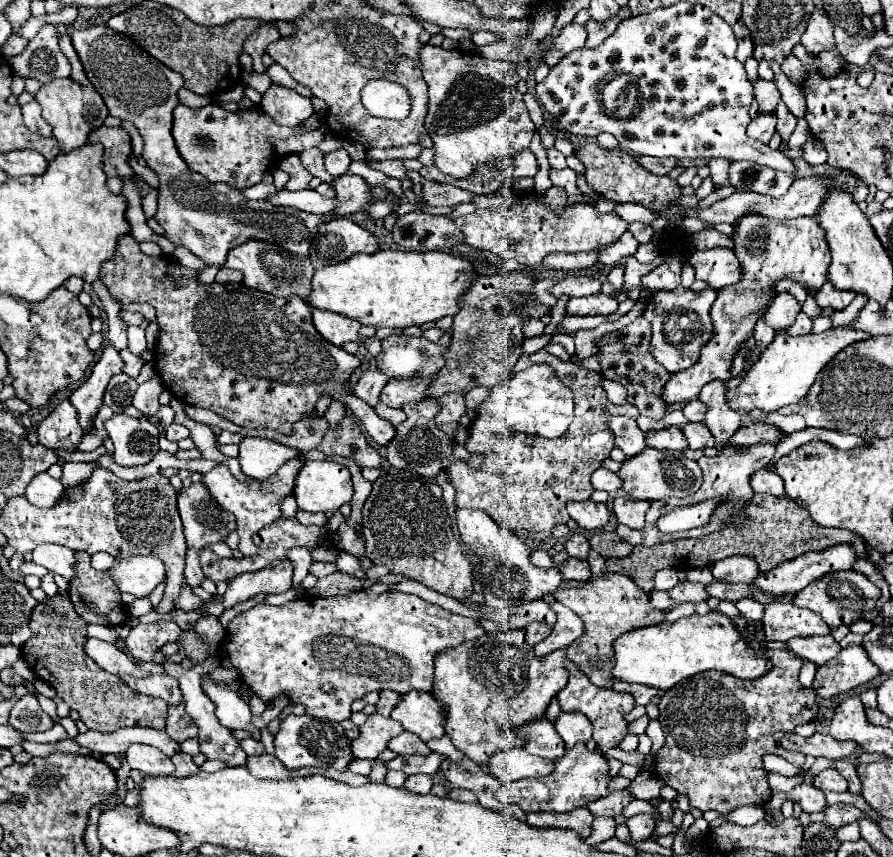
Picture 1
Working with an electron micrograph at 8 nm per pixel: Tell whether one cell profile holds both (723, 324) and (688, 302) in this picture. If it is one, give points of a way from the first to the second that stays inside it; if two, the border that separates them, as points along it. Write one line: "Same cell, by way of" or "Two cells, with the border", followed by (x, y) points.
Two cells, with the border (671, 374), (679, 373), (695, 365), (700, 360), (704, 345), (712, 339), (713, 321), (710, 311), (717, 297), (717, 290)

